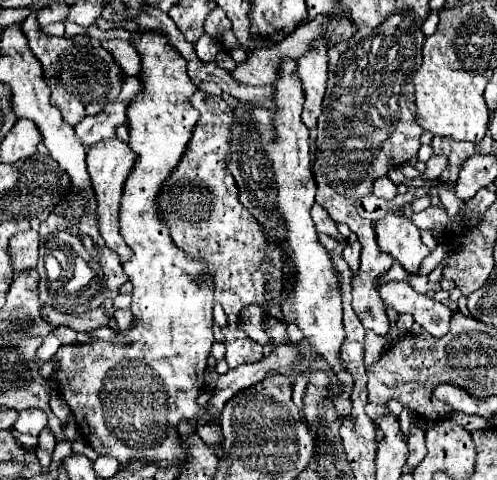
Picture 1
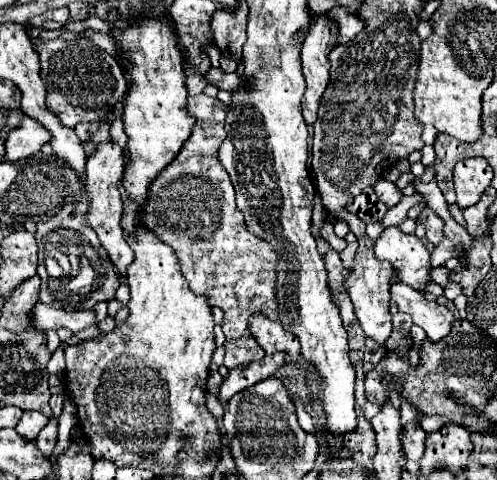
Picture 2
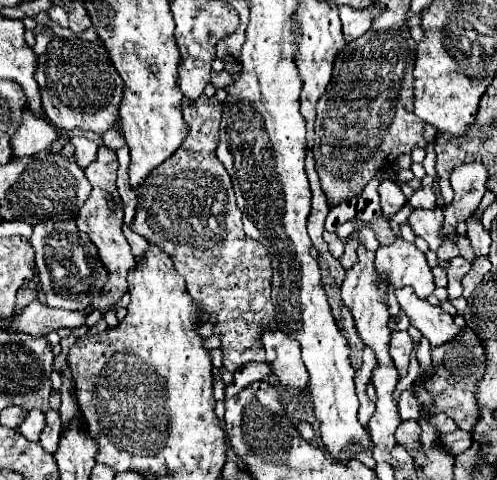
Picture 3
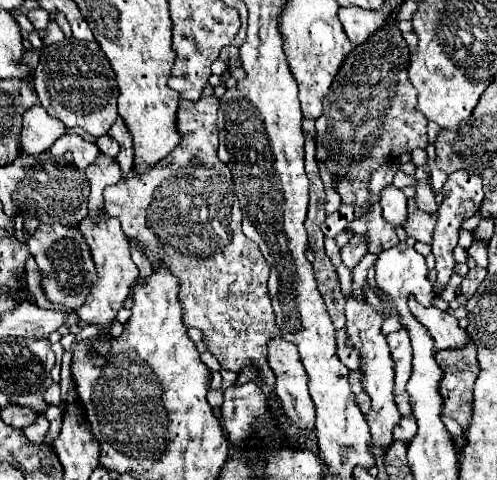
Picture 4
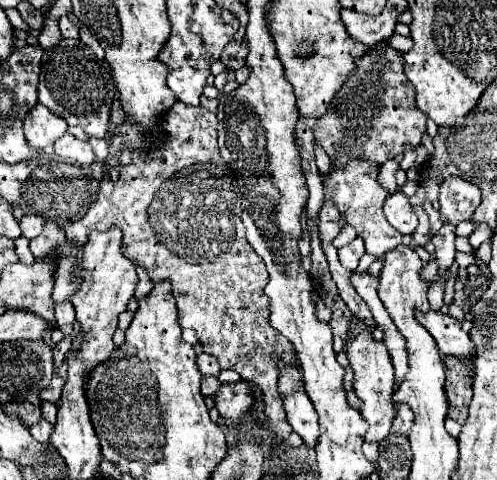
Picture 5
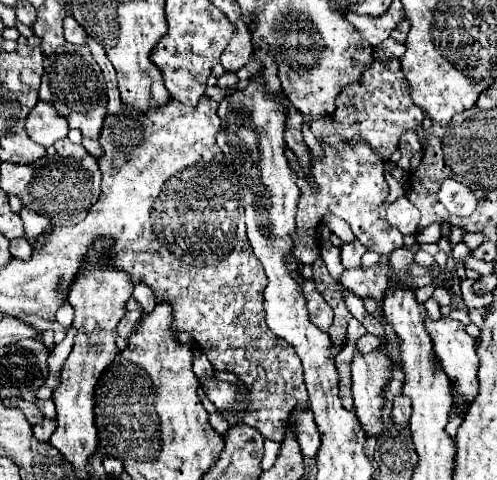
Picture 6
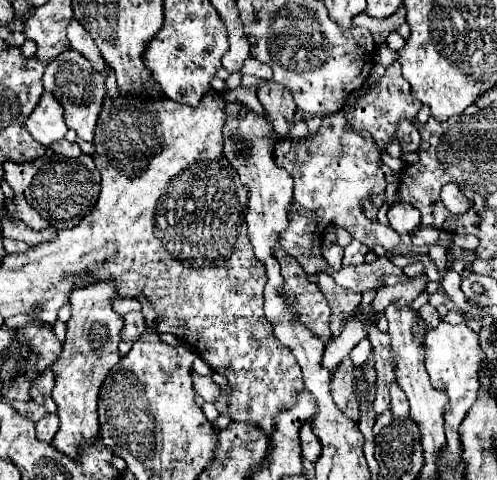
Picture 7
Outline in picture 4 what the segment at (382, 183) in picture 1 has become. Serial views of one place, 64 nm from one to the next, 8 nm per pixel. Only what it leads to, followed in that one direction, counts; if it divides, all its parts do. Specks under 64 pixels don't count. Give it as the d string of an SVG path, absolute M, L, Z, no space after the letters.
M394 184L386 186L380 192L380 208L384 218L394 224L394 226L402 226L406 220L406 196L400 188L396 188Z

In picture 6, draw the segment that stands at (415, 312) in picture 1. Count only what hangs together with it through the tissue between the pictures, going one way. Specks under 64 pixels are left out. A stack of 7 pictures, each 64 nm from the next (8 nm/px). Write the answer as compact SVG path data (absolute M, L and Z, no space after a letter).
M440 316L438 320L424 320L424 328L428 330L432 344L434 344L434 354L440 360L440 366L444 368L444 372L448 374L448 378L452 378L458 386L458 392L462 394L464 400L472 402L476 392L478 392L478 380L476 380L476 372L478 372L478 356L476 356L476 340L464 332L464 324L448 318L448 316Z

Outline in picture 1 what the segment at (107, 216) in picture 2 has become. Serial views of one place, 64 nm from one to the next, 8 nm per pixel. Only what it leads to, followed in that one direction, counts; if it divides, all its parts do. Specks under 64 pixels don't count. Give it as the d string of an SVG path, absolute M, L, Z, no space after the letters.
M112 138L112 140L102 140L100 144L94 144L92 148L86 150L88 158L88 174L96 192L96 200L98 200L98 224L100 224L100 234L106 242L108 248L112 248L122 262L130 260L132 250L124 244L120 230L118 230L118 208L120 208L120 196L122 196L122 188L124 188L124 180L128 178L128 172L132 172L132 164L136 162L136 152L132 152L132 148L128 148L126 142Z

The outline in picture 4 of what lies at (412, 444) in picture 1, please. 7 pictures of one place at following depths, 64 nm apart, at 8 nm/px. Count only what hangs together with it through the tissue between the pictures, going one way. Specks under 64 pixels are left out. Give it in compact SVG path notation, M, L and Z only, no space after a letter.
M402 418L396 424L396 428L394 428L394 438L408 442L408 440L412 440L412 436L416 436L416 428L418 426L416 426L416 420L414 418Z

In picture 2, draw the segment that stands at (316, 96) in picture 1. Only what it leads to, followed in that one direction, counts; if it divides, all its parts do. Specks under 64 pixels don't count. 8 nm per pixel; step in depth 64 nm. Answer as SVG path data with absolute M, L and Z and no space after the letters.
M314 14L314 24L308 38L302 44L302 74L306 78L306 94L302 104L302 116L308 126L314 124L320 98L328 84L328 54L336 46L336 24L324 14Z

